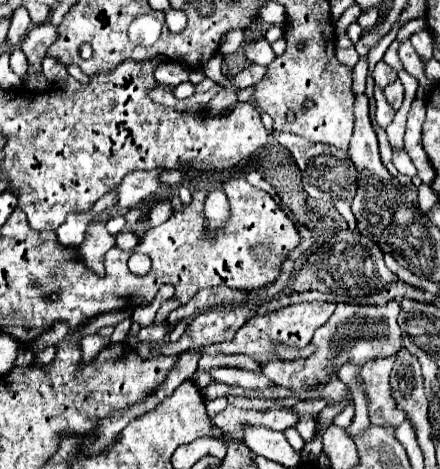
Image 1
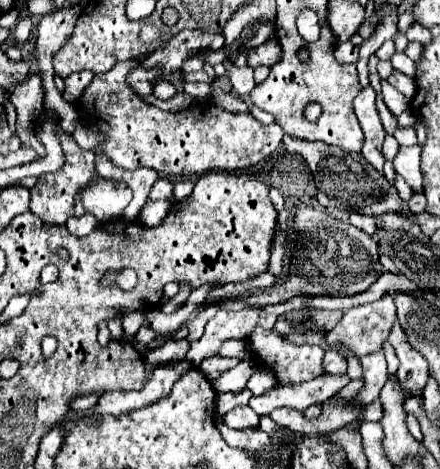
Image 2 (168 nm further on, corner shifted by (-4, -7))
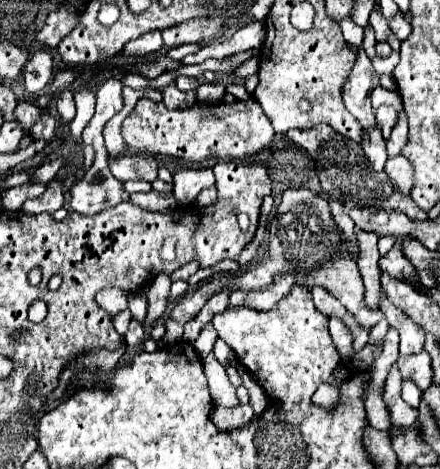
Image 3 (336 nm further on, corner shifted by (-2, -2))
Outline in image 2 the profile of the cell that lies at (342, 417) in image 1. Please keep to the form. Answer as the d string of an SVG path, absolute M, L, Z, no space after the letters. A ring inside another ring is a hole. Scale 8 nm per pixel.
M376 399L370 405L366 405L364 413L360 417L362 417L360 421L380 421L382 419L382 405L380 405L380 401Z

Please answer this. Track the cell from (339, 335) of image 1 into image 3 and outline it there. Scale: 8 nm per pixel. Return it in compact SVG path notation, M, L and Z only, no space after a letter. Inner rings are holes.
M356 230L356 242L358 242L358 268L366 286L366 304L374 310L378 310L378 300L382 298L382 288L380 288L380 268L378 268L378 234L366 232L366 230Z

